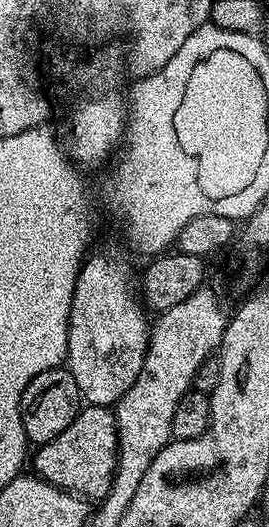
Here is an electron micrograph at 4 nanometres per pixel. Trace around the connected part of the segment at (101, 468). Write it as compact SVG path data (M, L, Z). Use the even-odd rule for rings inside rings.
M86 405L56 439L33 450L32 465L33 461L33 472L56 487L77 493L83 499L106 497L118 466L117 416L105 405Z

